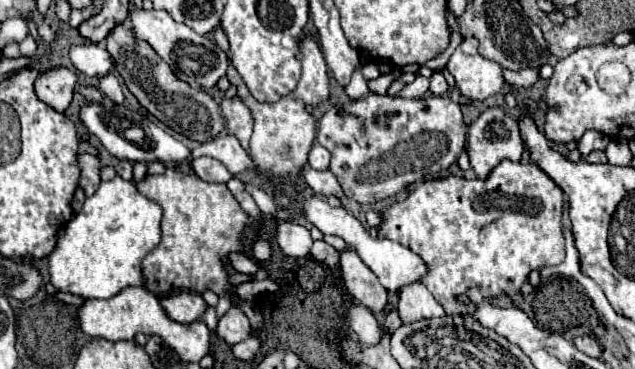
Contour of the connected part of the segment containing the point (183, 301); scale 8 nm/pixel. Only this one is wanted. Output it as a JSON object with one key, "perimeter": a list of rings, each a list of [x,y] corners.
{"perimeter":[[[186,290],[162,296],[160,304],[172,320],[182,322],[182,324],[200,320],[202,312],[206,310],[206,302],[202,300],[202,296],[196,292],[186,292]]]}

